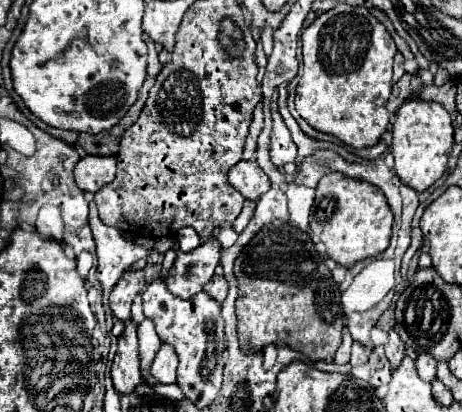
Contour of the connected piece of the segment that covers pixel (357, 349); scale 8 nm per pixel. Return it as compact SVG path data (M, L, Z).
M354 342L354 344L352 344L350 364L352 364L352 366L360 366L360 364L364 364L364 362L368 362L368 354L366 354L366 350L364 350L364 346L362 346L360 342Z

